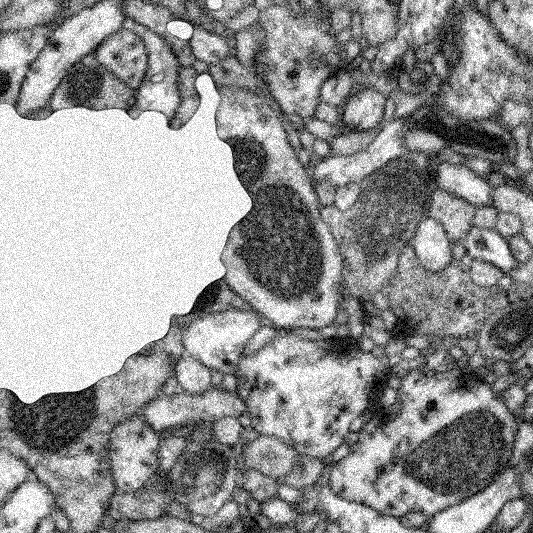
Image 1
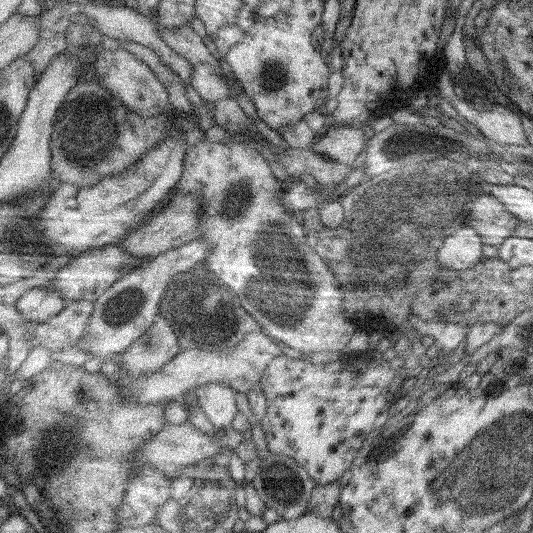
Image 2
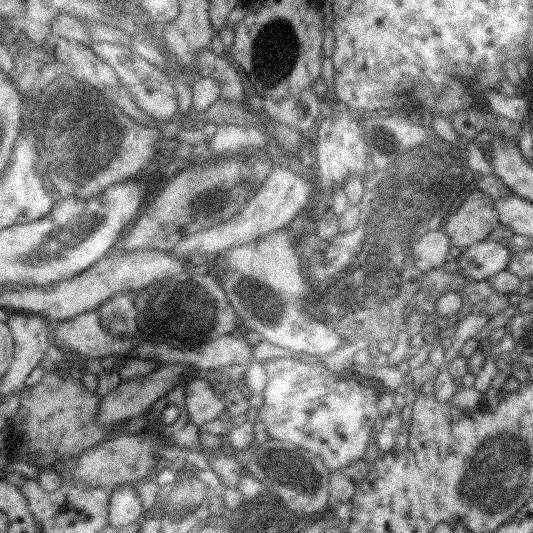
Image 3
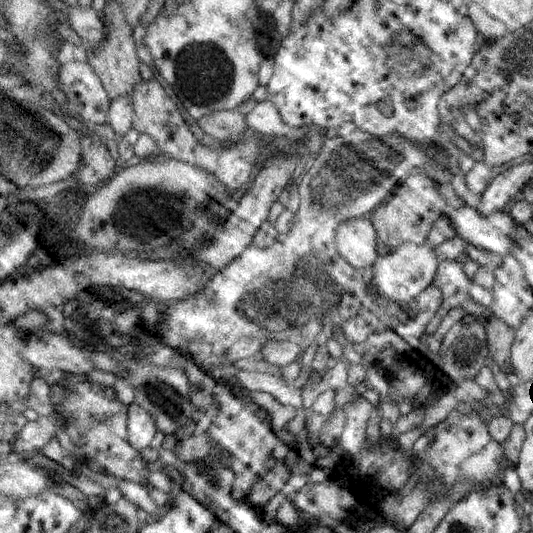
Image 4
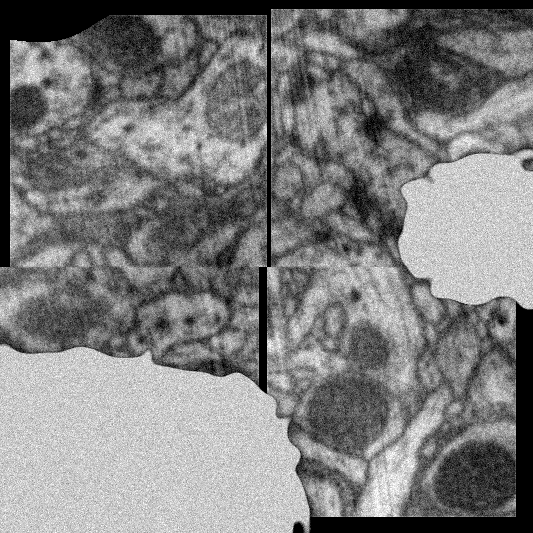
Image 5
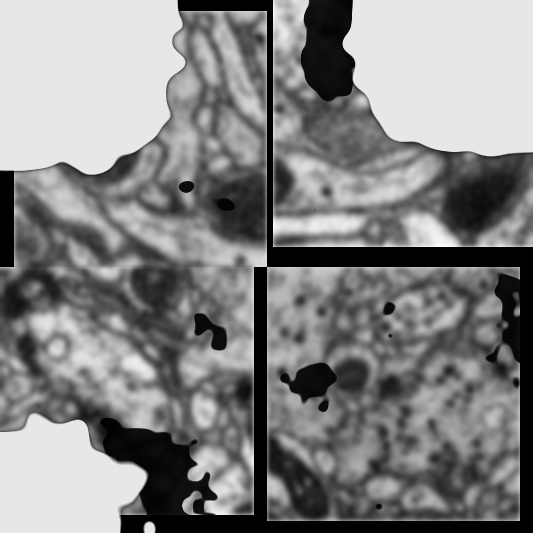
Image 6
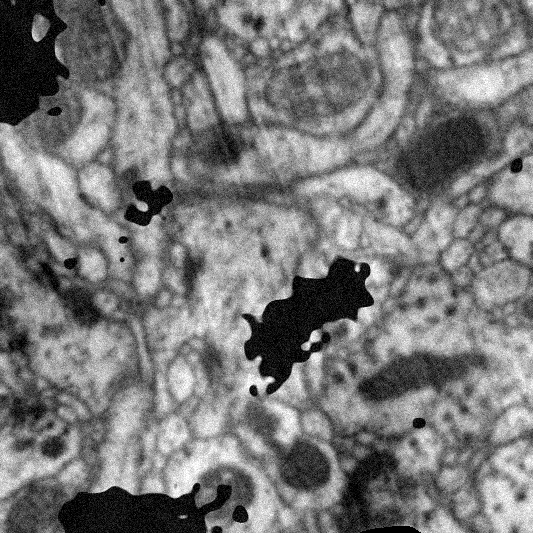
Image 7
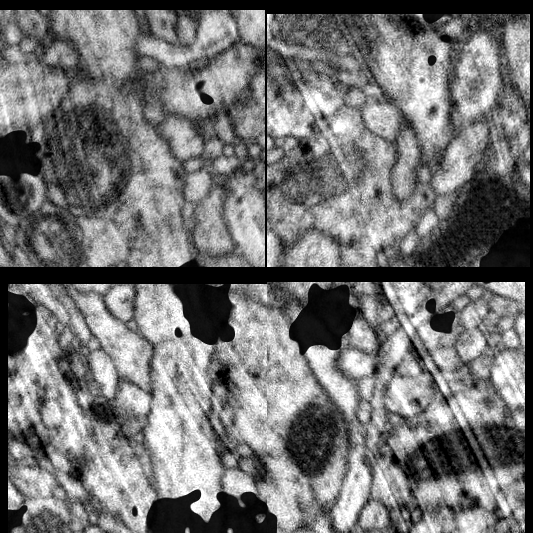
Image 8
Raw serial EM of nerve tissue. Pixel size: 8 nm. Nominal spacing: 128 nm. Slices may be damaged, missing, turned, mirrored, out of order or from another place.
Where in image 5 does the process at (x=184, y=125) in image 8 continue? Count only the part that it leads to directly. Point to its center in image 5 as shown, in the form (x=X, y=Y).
(x=429, y=303)

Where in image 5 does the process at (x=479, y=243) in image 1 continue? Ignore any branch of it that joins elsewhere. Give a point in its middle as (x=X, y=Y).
(x=195, y=317)

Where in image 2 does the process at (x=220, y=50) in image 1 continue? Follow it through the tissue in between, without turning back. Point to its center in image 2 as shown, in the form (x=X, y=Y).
(x=208, y=86)

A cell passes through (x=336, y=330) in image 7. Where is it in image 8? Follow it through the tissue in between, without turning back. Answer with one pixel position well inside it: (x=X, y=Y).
(x=407, y=395)

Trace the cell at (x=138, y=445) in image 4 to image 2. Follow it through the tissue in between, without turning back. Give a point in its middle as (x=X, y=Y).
(x=219, y=403)

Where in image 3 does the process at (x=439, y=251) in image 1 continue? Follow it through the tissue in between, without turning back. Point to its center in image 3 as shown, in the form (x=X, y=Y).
(x=432, y=251)

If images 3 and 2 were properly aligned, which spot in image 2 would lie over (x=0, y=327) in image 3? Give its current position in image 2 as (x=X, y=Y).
(x=1, y=320)

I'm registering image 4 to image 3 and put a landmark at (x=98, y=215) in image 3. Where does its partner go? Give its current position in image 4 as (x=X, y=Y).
(x=46, y=209)

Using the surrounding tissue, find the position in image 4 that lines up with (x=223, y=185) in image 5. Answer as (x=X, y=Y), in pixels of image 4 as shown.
(x=392, y=128)

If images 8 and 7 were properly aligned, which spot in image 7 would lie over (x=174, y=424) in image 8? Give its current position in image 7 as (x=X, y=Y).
(x=132, y=311)

